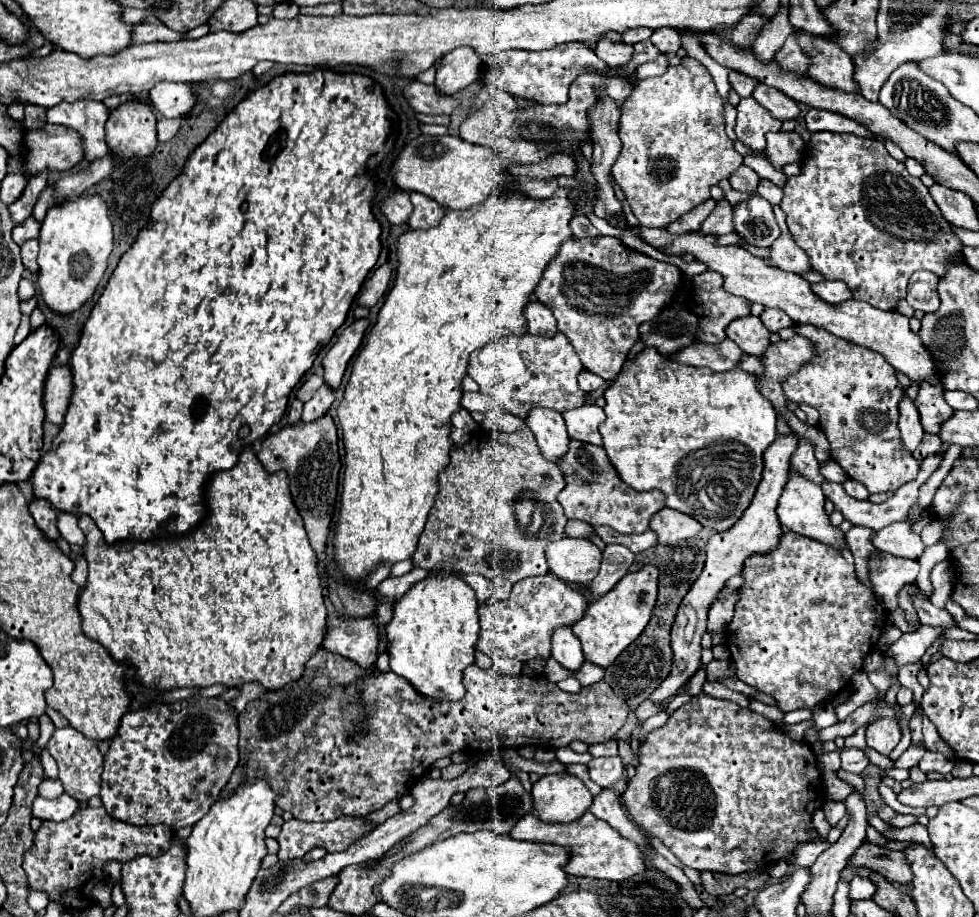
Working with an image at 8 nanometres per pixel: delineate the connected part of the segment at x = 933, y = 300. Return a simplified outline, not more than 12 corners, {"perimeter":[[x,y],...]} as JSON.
{"perimeter":[[915,272],[909,280],[907,302],[915,310],[939,308],[939,278]]}

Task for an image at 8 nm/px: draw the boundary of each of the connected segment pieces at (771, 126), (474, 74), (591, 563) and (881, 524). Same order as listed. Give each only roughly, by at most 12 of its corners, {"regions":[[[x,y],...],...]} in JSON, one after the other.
{"regions":[[[753,98],[737,104],[735,134],[751,150],[763,150],[765,134],[779,130]],[[459,46],[437,66],[435,86],[455,94],[479,80],[481,54]],[[563,538],[545,550],[555,576],[587,584],[601,550],[585,538]],[[823,482],[851,524],[881,530],[907,520],[921,484],[903,484],[883,504],[855,500],[841,484]]]}

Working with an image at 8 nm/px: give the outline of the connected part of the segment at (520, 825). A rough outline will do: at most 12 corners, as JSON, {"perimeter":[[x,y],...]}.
{"perimeter":[[589,810],[545,824],[529,812],[509,836],[569,846],[565,872],[621,882],[643,848]]}

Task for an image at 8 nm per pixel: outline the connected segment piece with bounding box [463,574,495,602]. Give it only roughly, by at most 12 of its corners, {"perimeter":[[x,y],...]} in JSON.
{"perimeter":[[465,574],[463,580],[485,602],[493,594],[493,582],[479,574]]}

